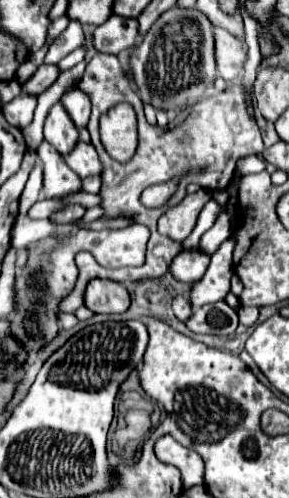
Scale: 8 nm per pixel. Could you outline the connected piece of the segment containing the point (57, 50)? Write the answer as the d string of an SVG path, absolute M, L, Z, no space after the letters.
M70 22L68 28L50 44L50 48L44 56L44 64L58 64L66 54L80 48L82 42L84 42L82 24L80 22Z

